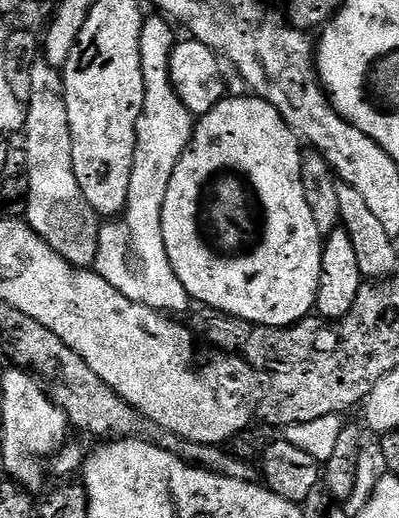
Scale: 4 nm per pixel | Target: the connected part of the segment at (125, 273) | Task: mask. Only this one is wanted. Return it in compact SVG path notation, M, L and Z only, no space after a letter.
M165 17L146 18L141 30L141 60L145 100L137 122L135 161L131 169L131 185L123 212L125 227L129 230L129 243L137 258L134 267L121 263L107 271L107 278L119 293L131 297L131 301L147 305L162 313L177 313L191 306L187 289L177 280L175 269L167 257L167 245L163 245L163 197L167 197L167 185L171 185L171 173L179 165L179 157L187 149L193 136L195 116L179 101L173 88L169 62L175 46L174 24Z

